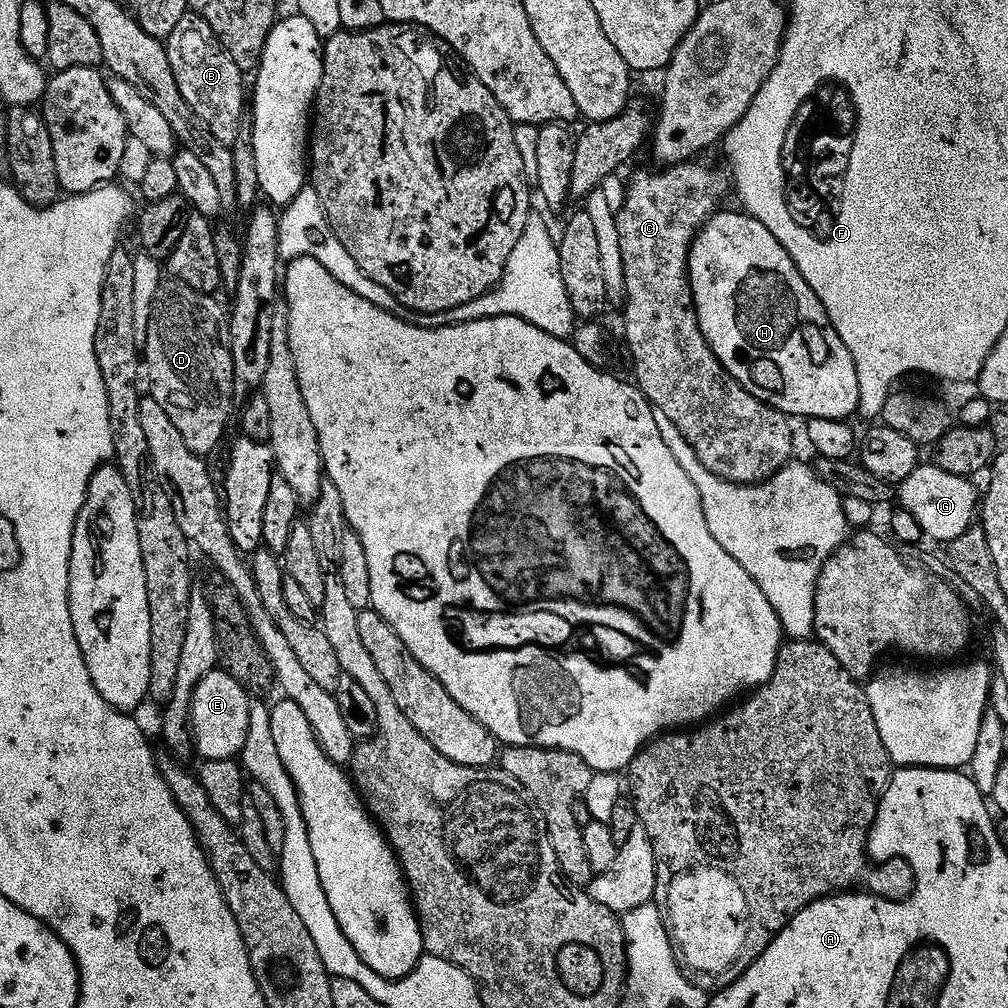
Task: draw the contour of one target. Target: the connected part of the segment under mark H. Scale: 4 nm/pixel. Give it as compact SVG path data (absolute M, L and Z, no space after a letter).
M743 210L717 211L696 235L688 259L689 280L693 288L698 322L718 362L754 398L777 408L789 418L834 419L847 421L860 407L858 370L846 342L838 338L838 330L826 314L826 306L814 294L810 282L802 278L802 270L786 254L782 242L762 226L760 220Z

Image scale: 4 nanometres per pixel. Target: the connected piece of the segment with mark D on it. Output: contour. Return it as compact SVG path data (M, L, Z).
M171 278L156 288L156 297L152 300L152 313L148 316L148 337L142 340L142 364L146 369L146 384L150 387L150 395L162 410L166 410L170 422L178 434L182 434L182 442L194 454L208 458L211 452L224 440L224 431L228 428L228 419L233 419L232 400L234 401L234 362L230 354L229 313L216 301L215 295L198 290L190 290L182 282Z

